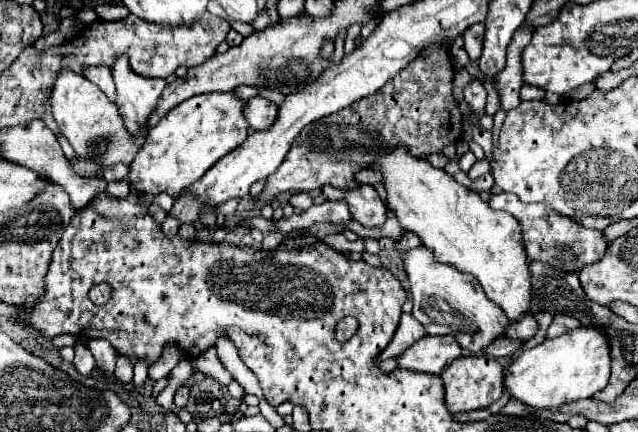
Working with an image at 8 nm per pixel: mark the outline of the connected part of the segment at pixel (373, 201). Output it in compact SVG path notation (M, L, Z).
M361 185L357 189L323 187L323 195L329 201L345 201L351 217L365 227L381 227L387 219L387 207L371 185Z

